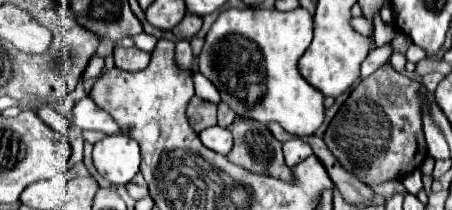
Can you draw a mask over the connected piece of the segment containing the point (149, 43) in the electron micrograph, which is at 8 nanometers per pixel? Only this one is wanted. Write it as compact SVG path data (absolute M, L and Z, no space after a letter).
M145 32L139 34L139 36L133 36L133 40L135 40L135 46L141 48L141 50L145 50L145 52L151 52L155 48L155 44L157 44L157 38L149 36Z

